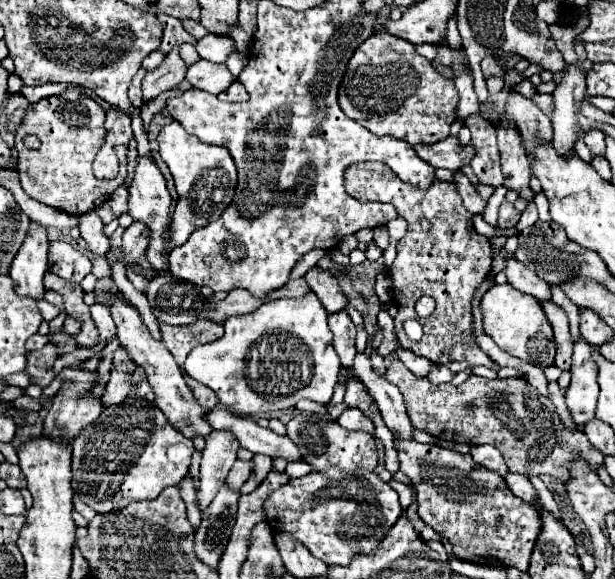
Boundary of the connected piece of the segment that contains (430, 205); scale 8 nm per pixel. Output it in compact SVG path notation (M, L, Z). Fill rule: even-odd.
M358 162L348 166L344 172L344 186L346 194L360 202L390 202L408 222L408 232L398 242L396 260L388 270L392 278L392 302L398 306L394 324L400 346L416 356L448 366L454 374L476 366L498 372L500 366L476 344L470 312L474 290L492 270L490 240L472 230L472 214L464 208L456 186L436 180L428 190L420 190L400 182L400 178L380 162ZM422 296L432 296L436 300L436 310L428 318L418 318L414 310L414 304ZM408 318L416 318L424 328L418 342L412 342L402 328Z

